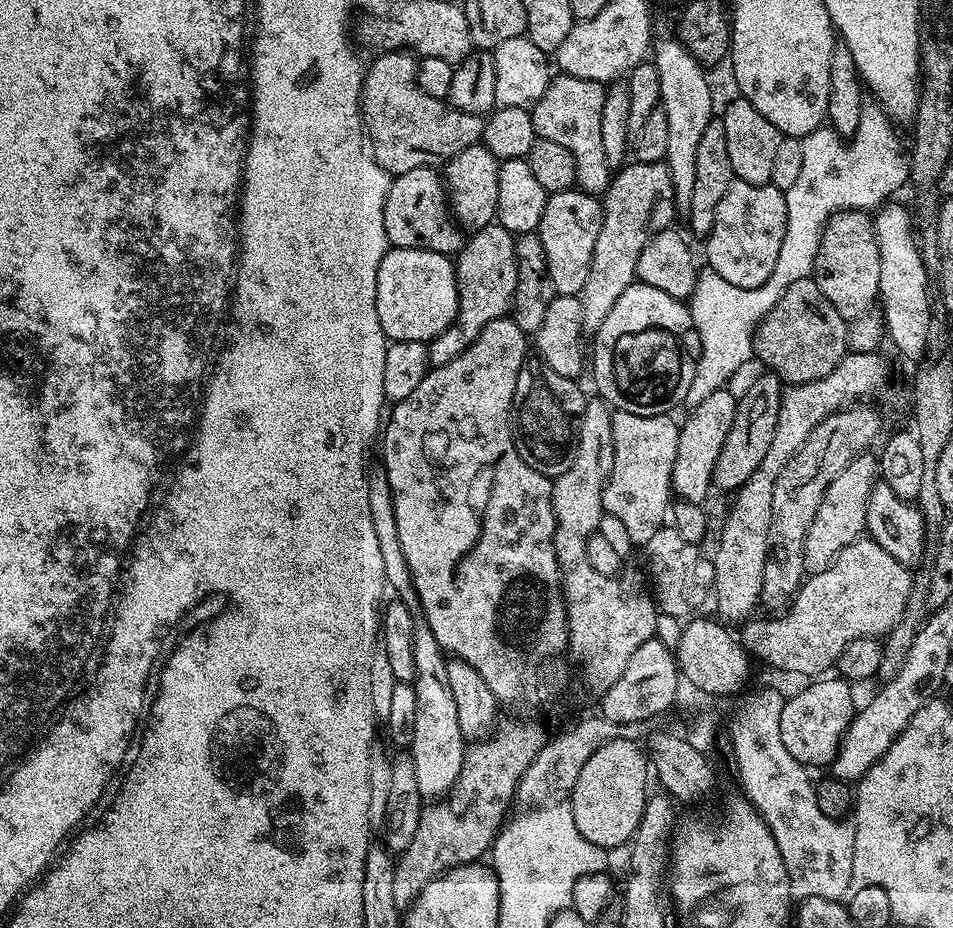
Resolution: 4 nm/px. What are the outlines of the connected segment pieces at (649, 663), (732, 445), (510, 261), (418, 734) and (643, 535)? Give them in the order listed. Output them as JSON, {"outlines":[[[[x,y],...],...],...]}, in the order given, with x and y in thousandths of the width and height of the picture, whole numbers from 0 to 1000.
{"outlines":[[[[693,688],[674,692],[674,696],[665,700],[661,713],[657,713],[653,731],[648,731],[648,735],[644,735],[644,739],[640,739],[637,746],[633,747],[632,770],[645,780],[676,780],[683,772],[693,772],[705,758],[710,758],[709,740],[712,730],[709,709],[702,695],[700,698]]],[[[802,403],[797,405],[772,432],[770,459],[766,459],[766,468],[762,468],[762,476],[758,476],[758,489],[753,489],[753,498],[747,512],[748,523],[752,527],[770,532],[800,502],[800,494],[804,494],[804,485],[808,485],[808,476],[812,476],[812,463],[816,459],[816,444],[821,433],[823,418],[817,405]]],[[[517,239],[509,246],[498,247],[497,252],[490,255],[489,262],[477,277],[478,311],[481,313],[481,334],[478,342],[472,347],[464,360],[448,367],[449,390],[453,397],[468,394],[485,377],[489,377],[523,343],[533,341],[537,331],[539,313],[544,308],[544,282],[539,274],[541,254],[531,244]]],[[[438,671],[434,679],[434,731],[430,736],[439,748],[439,765],[434,769],[434,800],[430,807],[435,837],[444,861],[458,864],[469,858],[485,828],[489,798],[481,782],[481,765],[468,727],[470,711],[460,696],[451,675]]],[[[643,443],[642,462],[644,463],[644,502],[638,516],[634,518],[634,551],[648,558],[661,574],[664,587],[676,588],[686,579],[703,556],[703,540],[706,538],[705,508],[707,494],[711,489],[711,468],[714,457],[705,454],[704,447],[675,448],[660,444]]]]}

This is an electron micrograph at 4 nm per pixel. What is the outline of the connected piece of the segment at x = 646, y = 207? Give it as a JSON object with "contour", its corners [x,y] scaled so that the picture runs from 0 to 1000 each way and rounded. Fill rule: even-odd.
{"contour":[[[696,175],[656,176],[641,191],[638,206],[633,208],[632,219],[632,248],[627,248],[627,262],[623,265],[619,296],[608,318],[609,329],[613,331],[613,357],[617,360],[623,360],[630,355],[632,347],[636,347],[636,338],[640,338],[644,331],[644,325],[648,325],[648,320],[661,307],[668,305],[669,277],[680,255],[690,252],[696,246],[706,245],[705,236],[711,233],[707,196],[703,192],[701,178]]]}

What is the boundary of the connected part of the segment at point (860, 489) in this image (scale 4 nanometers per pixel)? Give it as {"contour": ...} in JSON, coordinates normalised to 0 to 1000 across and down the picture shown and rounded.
{"contour":[[[903,489],[871,519],[867,532],[863,537],[863,545],[858,545],[858,554],[854,554],[854,563],[850,563],[850,571],[846,575],[844,589],[844,615],[848,619],[860,616],[876,606],[881,594],[887,593],[896,583],[908,577],[909,550],[913,541],[915,526],[921,520],[921,496],[918,490]]]}

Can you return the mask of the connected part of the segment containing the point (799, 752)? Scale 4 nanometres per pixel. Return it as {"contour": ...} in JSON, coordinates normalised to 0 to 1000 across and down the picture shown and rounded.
{"contour":[[[856,731],[845,736],[848,738],[841,746],[828,749],[821,761],[821,801],[832,817],[837,817],[839,823],[852,830],[864,823],[865,827],[872,824],[894,773],[900,766],[899,760],[894,760],[895,738],[885,731],[867,732]]]}

